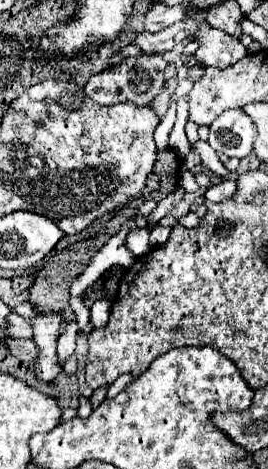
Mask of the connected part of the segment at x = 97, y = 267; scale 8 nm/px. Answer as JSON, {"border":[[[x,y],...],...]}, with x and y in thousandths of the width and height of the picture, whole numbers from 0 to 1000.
{"border":[[[489,463],[466,471],[466,480],[451,484],[451,493],[437,501],[422,501],[392,522],[384,531],[340,552],[332,569],[272,599],[265,608],[265,629],[272,633],[310,633],[310,625],[392,582],[392,574],[414,574],[414,569],[489,569],[504,561],[504,544],[489,544],[489,535],[466,527],[466,510],[481,501],[489,488],[504,488],[504,467],[511,463]]]}

